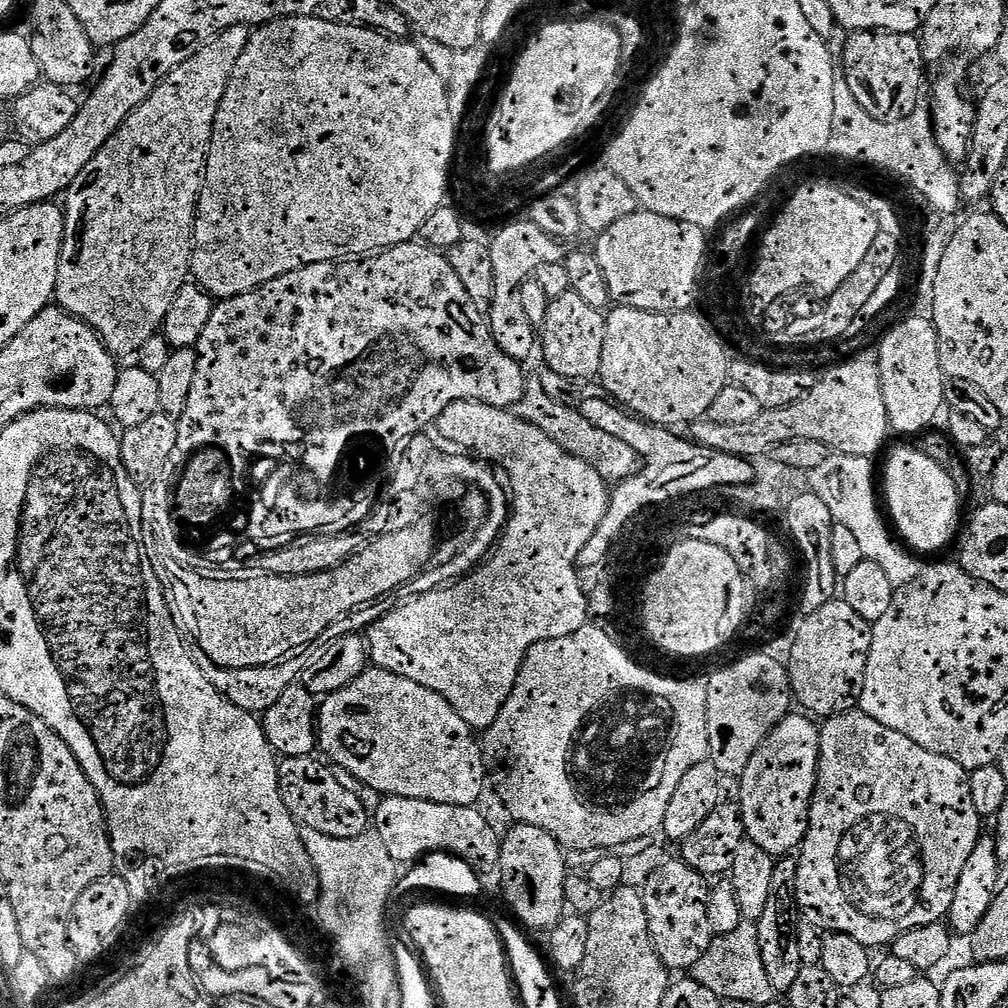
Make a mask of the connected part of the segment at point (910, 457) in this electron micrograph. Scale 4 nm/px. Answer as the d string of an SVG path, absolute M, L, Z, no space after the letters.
M919 447L896 448L889 454L884 476L882 472L882 492L883 495L884 492L888 495L886 508L890 513L891 523L899 539L909 549L917 553L936 552L951 542L952 535L954 540L957 535L956 523L960 520L962 497L958 490L954 490L950 474L946 474L946 470L942 470L942 466L934 462L934 458L926 458Z

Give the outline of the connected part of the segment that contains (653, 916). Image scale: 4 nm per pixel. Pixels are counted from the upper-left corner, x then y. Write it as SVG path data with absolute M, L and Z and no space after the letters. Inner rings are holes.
M680 858L656 866L643 881L644 904L647 906L648 925L652 931L652 944L660 961L669 970L691 970L710 950L718 933L712 925L709 881L695 872Z

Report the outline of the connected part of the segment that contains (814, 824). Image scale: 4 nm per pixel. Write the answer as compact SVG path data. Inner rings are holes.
M859 710L823 721L820 754L822 759L809 810L808 832L799 853L800 868L795 869L797 902L808 908L813 922L825 928L825 933L850 935L869 950L882 946L884 924L896 928L916 914L924 902L924 892L938 886L934 882L938 876L942 880L942 904L938 904L936 910L942 910L947 917L962 870L982 837L982 817L974 810L969 769L918 746L918 742L910 742L906 734L882 726L882 722L876 722ZM846 906L856 906L862 918Z

